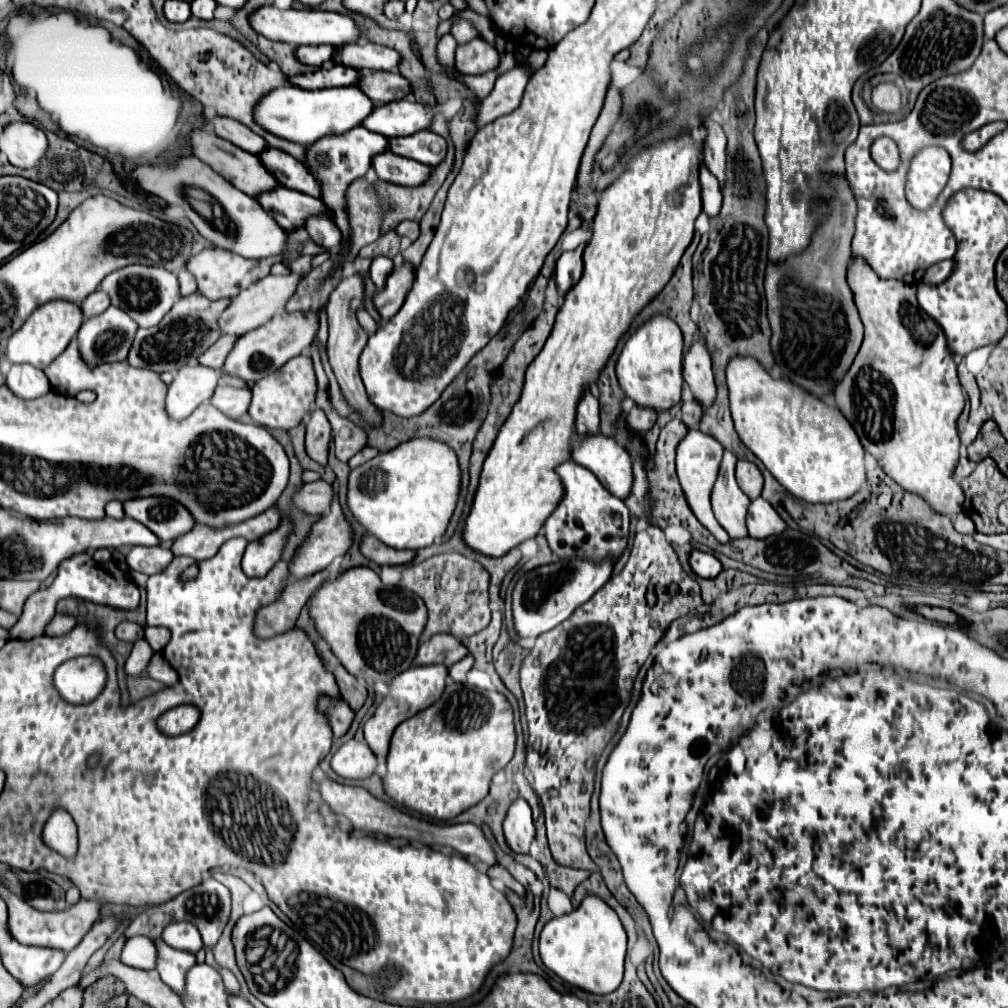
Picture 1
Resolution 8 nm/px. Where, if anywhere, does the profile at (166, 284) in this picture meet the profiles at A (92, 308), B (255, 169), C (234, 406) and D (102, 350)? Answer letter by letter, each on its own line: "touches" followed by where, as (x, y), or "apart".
A: touches (105, 294)
B: apart
C: apart
D: touches (126, 313)

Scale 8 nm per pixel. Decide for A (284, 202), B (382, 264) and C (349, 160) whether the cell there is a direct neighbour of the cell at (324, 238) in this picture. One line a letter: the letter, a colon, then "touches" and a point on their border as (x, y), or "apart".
A: touches (317, 216)
B: apart
C: touches (340, 230)

